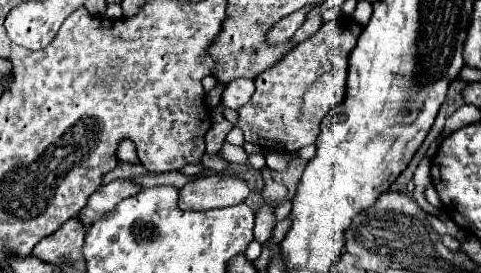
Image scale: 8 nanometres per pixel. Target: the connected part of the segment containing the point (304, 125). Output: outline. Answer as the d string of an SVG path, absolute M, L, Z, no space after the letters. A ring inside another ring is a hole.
M346 16L324 22L312 38L290 50L278 64L264 70L256 78L256 92L250 102L238 110L236 126L244 132L244 140L274 152L298 152L314 144L320 132L320 120L346 96L348 54L356 46L360 32L362 26ZM308 90L312 90L310 96L314 96L310 104L304 102Z

